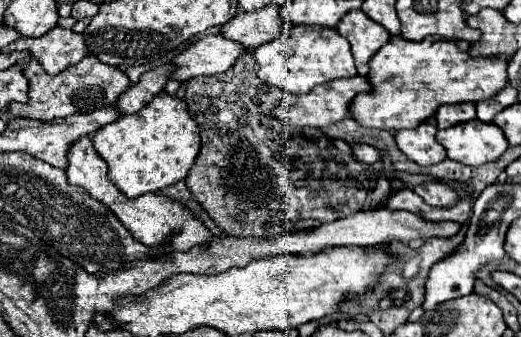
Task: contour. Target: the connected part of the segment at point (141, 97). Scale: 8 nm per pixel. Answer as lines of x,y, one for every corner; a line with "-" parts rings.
155,67
147,73
141,75
139,83
131,85
117,101
117,107
121,111
121,115
131,115
137,113
139,109
143,109
159,91
165,89
165,83
169,81
169,69
171,67

